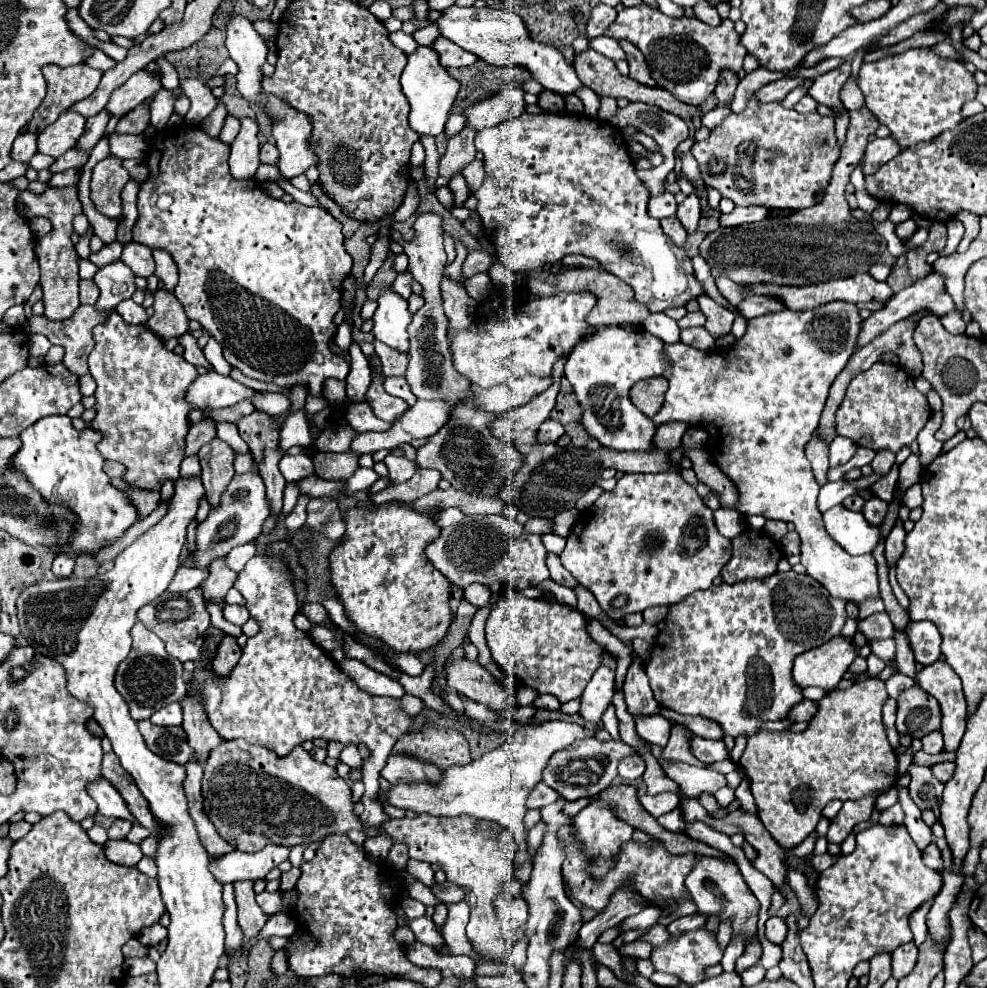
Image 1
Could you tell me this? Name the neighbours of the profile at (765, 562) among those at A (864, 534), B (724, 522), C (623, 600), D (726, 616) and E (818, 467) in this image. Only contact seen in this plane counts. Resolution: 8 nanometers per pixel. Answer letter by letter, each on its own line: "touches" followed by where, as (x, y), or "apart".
A: apart
B: touches (740, 533)
C: touches (728, 559)
D: touches (750, 578)
E: apart

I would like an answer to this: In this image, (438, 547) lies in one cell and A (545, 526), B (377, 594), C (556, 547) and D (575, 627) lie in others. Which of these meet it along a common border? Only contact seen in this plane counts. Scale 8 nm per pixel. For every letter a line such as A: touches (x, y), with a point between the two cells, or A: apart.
A: touches (529, 532)
B: touches (432, 563)
C: touches (543, 544)
D: touches (508, 590)

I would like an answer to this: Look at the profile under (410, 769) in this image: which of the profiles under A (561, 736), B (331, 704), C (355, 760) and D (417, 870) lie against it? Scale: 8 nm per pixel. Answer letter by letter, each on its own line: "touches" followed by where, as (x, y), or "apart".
A: touches (418, 781)
B: touches (384, 765)
C: apart
D: apart

